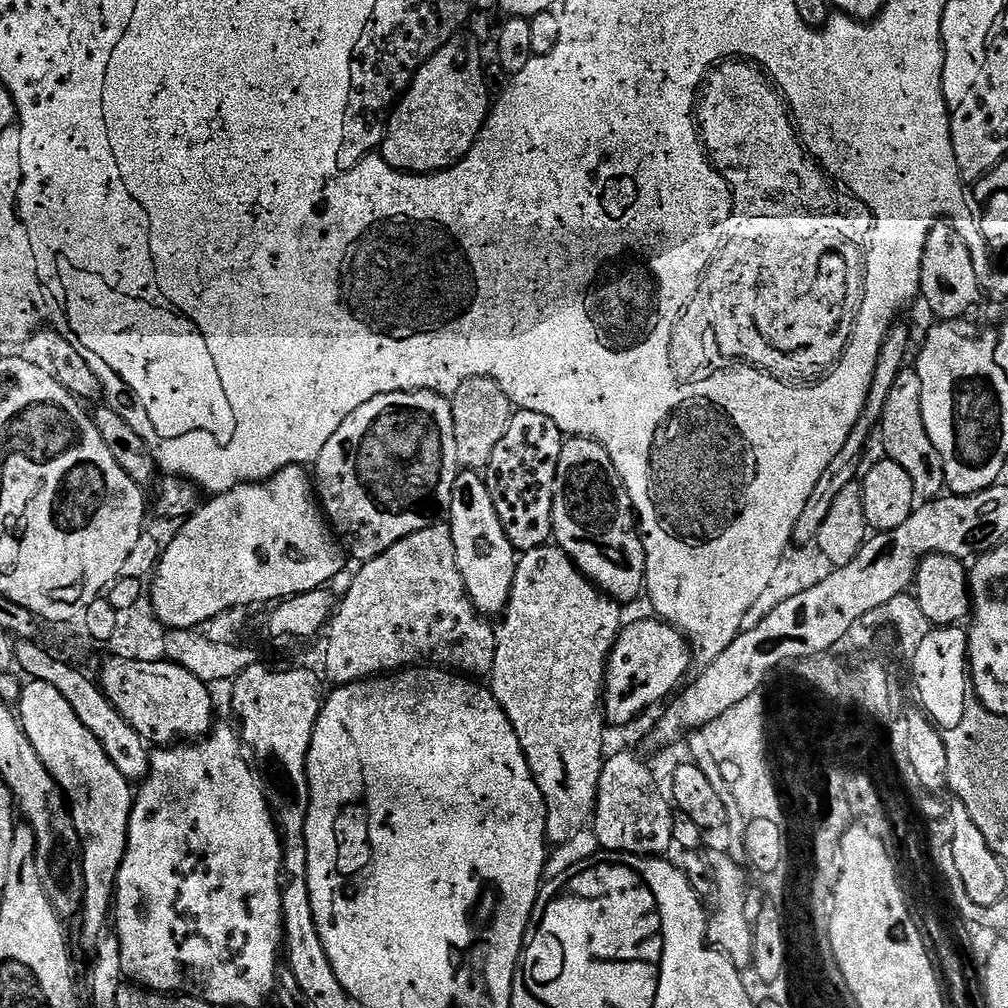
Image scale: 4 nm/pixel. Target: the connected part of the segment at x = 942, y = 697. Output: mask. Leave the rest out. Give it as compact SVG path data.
M945 625L933 629L928 634L919 651L911 656L912 682L920 700L919 707L934 724L943 720L958 721L962 712L962 658L968 658L969 640L965 627L961 625Z

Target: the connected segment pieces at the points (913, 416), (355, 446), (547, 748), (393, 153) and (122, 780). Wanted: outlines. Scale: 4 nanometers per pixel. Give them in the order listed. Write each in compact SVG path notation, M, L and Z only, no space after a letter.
M905 366L894 380L890 398L886 398L884 413L878 421L878 435L885 442L887 459L898 463L910 474L921 501L937 499L945 491L946 470L942 466L942 454L934 450L934 442L930 442L930 434L926 434L926 422L922 422L922 381L915 367Z
M391 392L382 394L378 398L370 398L338 430L330 437L330 442L322 446L322 454L318 454L314 465L314 487L318 497L318 503L332 529L336 533L341 545L346 549L347 555L356 559L356 562L372 560L380 556L390 546L402 542L410 534L418 534L418 530L426 530L430 526L441 523L452 511L452 495L454 494L454 482L460 475L460 459L458 458L458 442L454 442L454 414L452 413L452 402L449 397L441 396L439 392Z
M545 546L535 548L523 553L519 557L514 574L514 586L508 599L508 607L502 613L502 619L498 624L496 633L496 653L494 654L494 666L490 673L490 687L492 697L502 706L506 718L510 718L510 726L518 734L518 742L526 754L526 762L538 782L538 790L542 790L542 798L546 802L548 811L548 821L546 830L548 831L549 845L564 844L571 836L576 836L584 828L584 823L593 819L596 811L596 791L600 775L604 769L604 730L606 727L606 717L604 714L604 677L608 674L608 656L612 652L612 647L620 636L622 619L620 620L621 605L612 597L604 595L579 568L575 562L555 546Z
M457 34L418 70L407 92L388 117L379 155L399 172L431 174L452 168L476 146L488 121L490 99L484 81L480 44L472 36Z
M28 680L20 689L18 719L30 746L34 746L42 766L46 766L46 770L56 779L56 785L64 791L72 809L74 826L82 838L79 862L80 873L84 879L82 905L84 936L89 942L95 941L105 931L104 923L107 920L109 923L110 913L114 908L116 879L128 849L128 823L134 799L133 785L124 777L122 770L118 770L118 766L114 766L114 762L110 762L110 758L106 758L106 750L102 750L98 738L94 738L94 734L90 734L90 730L86 730L86 726L82 726L82 718L78 718L78 714L74 714L74 706L70 706L70 702L66 702L66 698L62 698L62 694L58 694L58 690L54 690L54 686L50 686L46 682Z

